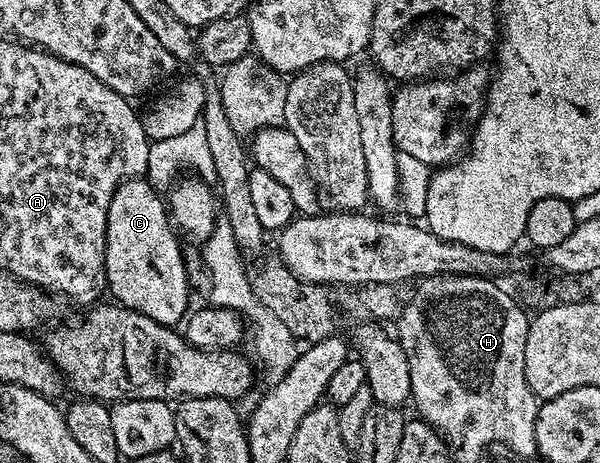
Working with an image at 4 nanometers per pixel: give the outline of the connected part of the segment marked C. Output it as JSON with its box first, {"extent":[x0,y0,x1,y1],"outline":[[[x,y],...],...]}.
{"extent":[106,176,192,326],"outline":[[[141,176],[132,177],[122,182],[108,203],[108,223],[106,224],[106,283],[108,293],[117,304],[148,315],[161,325],[177,326],[187,316],[190,305],[192,286],[186,274],[186,258],[183,246],[178,246],[179,234],[172,224],[167,202],[159,190]]]}

